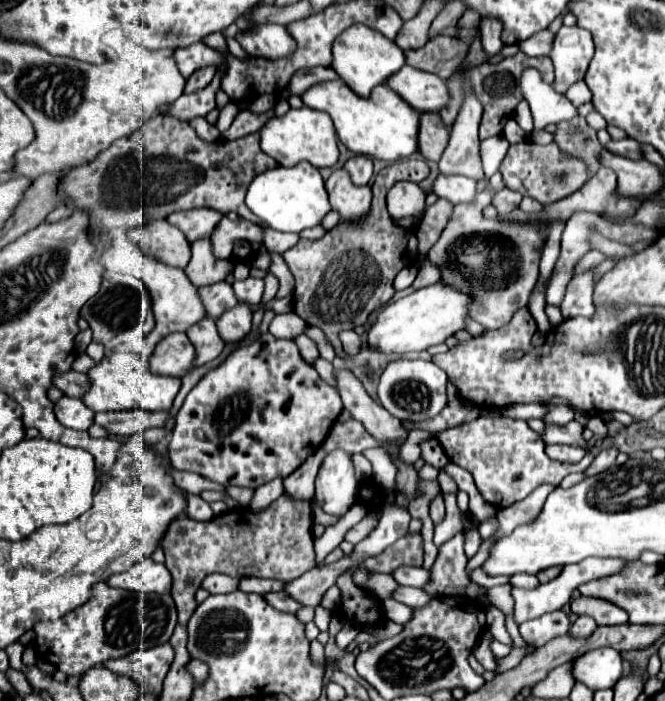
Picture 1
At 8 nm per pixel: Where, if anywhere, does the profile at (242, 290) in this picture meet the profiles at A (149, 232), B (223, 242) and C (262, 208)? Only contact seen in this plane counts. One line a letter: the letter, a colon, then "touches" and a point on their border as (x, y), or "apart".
A: apart
B: apart
C: apart

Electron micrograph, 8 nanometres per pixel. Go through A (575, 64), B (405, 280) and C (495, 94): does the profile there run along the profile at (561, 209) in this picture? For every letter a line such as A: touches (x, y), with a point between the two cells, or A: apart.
A: apart
B: apart
C: apart

